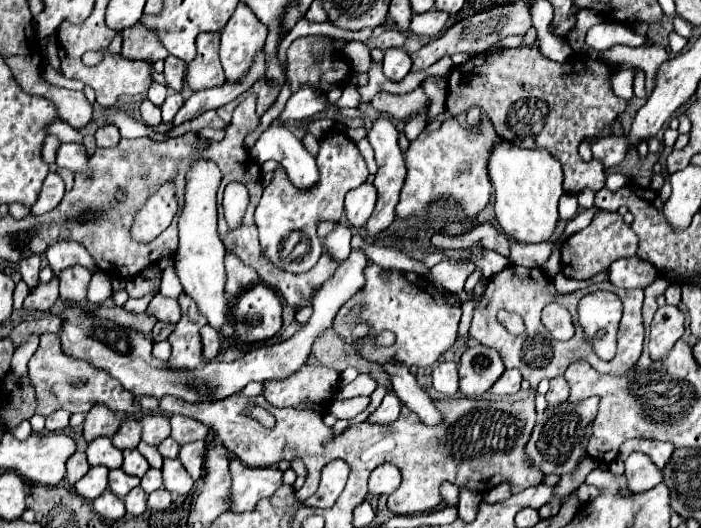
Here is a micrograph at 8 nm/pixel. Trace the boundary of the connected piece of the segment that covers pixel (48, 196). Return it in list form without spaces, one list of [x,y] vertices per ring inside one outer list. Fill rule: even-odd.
[[[48,173],[44,183],[42,183],[38,201],[32,205],[32,213],[42,215],[46,211],[52,211],[62,201],[62,197],[64,197],[64,181],[62,181],[62,177],[56,175],[56,173]]]

